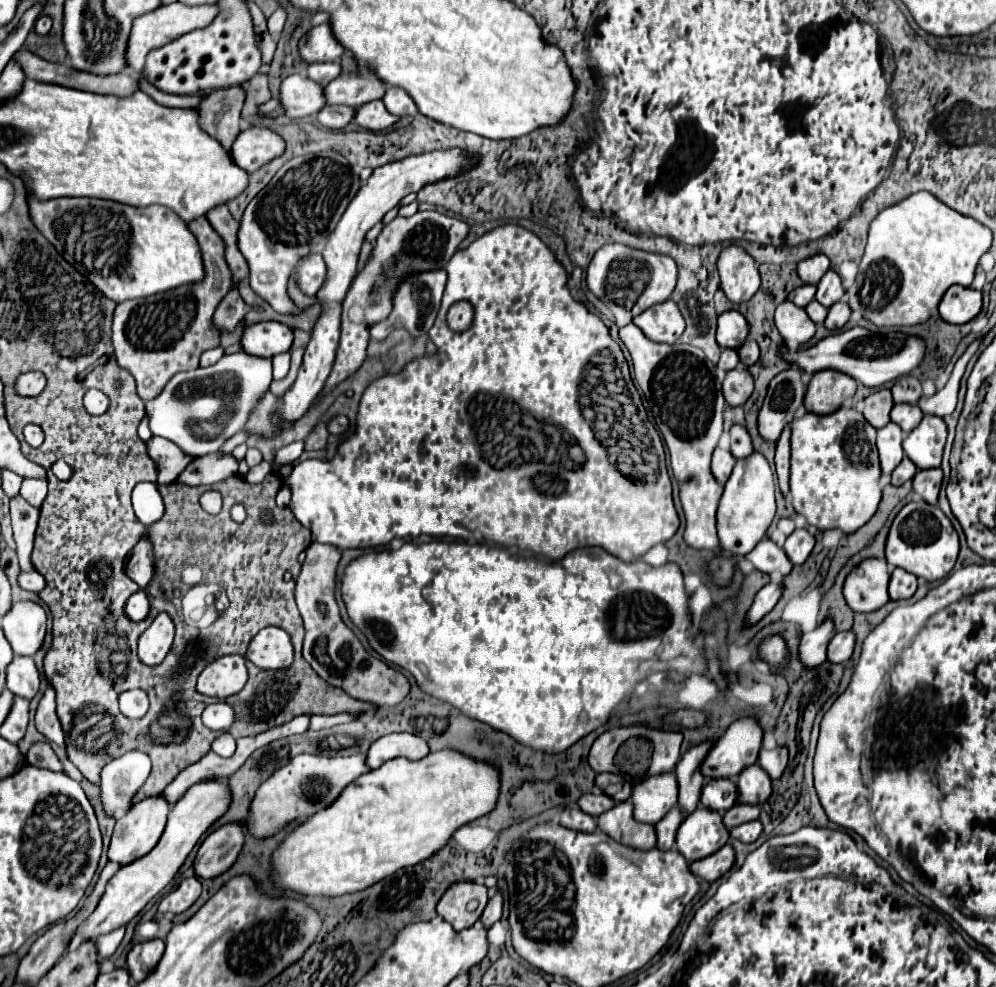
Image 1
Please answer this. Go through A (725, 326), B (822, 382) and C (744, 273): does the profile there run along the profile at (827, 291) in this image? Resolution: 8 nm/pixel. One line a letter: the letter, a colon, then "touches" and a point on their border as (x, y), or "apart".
A: apart
B: apart
C: apart

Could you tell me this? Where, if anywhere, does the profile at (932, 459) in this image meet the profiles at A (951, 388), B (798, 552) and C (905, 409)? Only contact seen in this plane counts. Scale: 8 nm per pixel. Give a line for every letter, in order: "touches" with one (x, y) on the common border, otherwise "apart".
A: touches (934, 415)
B: apart
C: touches (916, 426)

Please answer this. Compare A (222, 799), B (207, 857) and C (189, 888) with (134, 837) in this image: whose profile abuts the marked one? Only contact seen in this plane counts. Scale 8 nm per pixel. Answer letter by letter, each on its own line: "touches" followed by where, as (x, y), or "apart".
A: touches (155, 845)
B: apart
C: apart

